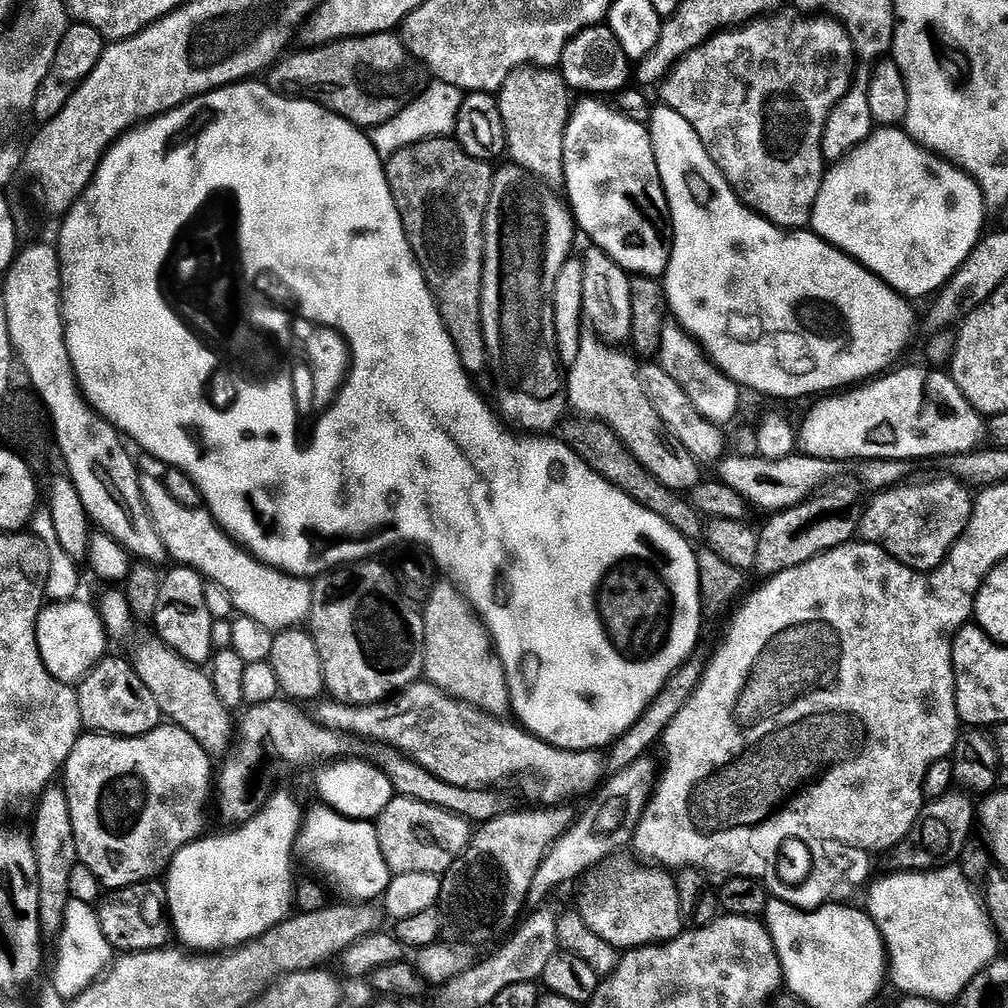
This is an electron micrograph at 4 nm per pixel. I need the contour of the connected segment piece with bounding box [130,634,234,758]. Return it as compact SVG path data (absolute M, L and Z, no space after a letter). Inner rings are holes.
M151 635L133 646L130 653L133 668L142 682L154 690L154 698L158 698L161 713L171 723L189 732L208 751L209 756L222 758L232 747L234 739L233 713L216 693L212 677L203 667L192 664L175 648L165 644L159 635Z

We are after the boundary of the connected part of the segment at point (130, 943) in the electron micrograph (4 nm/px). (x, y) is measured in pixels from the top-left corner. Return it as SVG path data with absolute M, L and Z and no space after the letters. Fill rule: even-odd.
M159 879L147 880L145 884L135 884L129 888L119 889L103 901L104 905L99 905L100 925L113 949L127 954L152 952L155 948L169 947L171 940L168 939L171 936L173 939L174 936L174 920L173 917L172 920L168 917L169 889L165 885L164 889L160 883Z

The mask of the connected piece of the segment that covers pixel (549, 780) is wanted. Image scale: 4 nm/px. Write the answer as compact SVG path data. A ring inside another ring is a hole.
M414 683L379 704L345 704L339 698L324 698L316 706L314 719L324 728L343 732L360 742L373 740L376 744L389 744L399 755L430 770L430 774L442 778L442 782L450 782L450 786L487 788L501 794L521 792L532 806L563 805L560 804L563 800L572 800L582 792L591 793L606 776L606 760L599 751L571 752L556 748L539 740L519 723L500 720L504 718L444 692L437 684Z

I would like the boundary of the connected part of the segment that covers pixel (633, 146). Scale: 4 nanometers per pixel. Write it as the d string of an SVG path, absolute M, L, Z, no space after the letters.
M584 98L580 105L578 103L571 109L571 119L568 121L568 129L565 130L565 180L568 188L566 200L572 209L572 215L578 225L579 231L584 232L592 239L591 243L597 248L603 249L612 260L624 267L624 271L638 276L651 276L653 278L663 277L664 271L672 257L672 218L668 210L668 195L664 193L664 183L660 180L660 162L656 159L656 147L652 141L652 133L647 127L644 128L636 120L615 112L608 104L603 104L600 98Z

